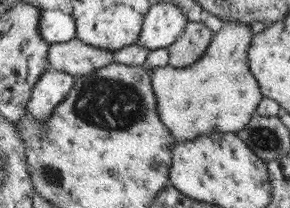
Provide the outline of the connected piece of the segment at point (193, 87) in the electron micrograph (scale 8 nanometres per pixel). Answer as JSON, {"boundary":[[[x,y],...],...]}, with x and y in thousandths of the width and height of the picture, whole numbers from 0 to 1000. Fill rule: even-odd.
{"boundary":[[[786,91],[762,106],[762,135],[738,154],[710,240],[669,308],[628,332],[572,308],[514,341],[538,543],[593,639],[597,692],[731,630],[810,639],[879,548],[907,462],[855,332],[848,250],[869,173],[859,115]]]}

